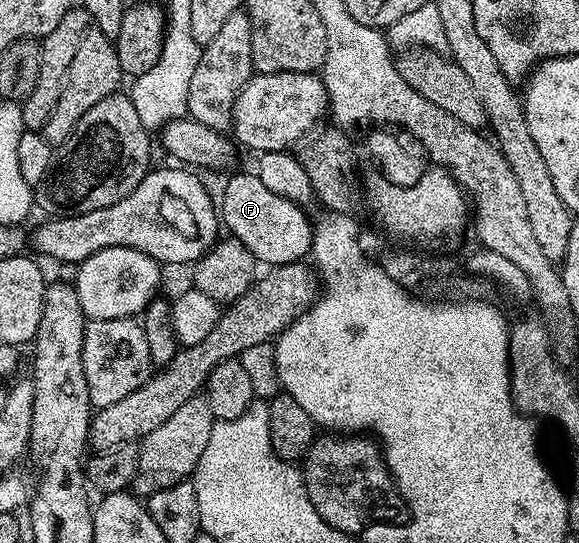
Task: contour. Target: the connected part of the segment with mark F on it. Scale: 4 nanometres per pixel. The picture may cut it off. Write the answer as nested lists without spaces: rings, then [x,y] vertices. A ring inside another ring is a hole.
[[[259,175],[232,176],[224,184],[224,197],[218,200],[218,215],[223,227],[244,243],[246,250],[264,266],[279,266],[303,261],[312,251],[313,221],[303,207],[262,186]]]

